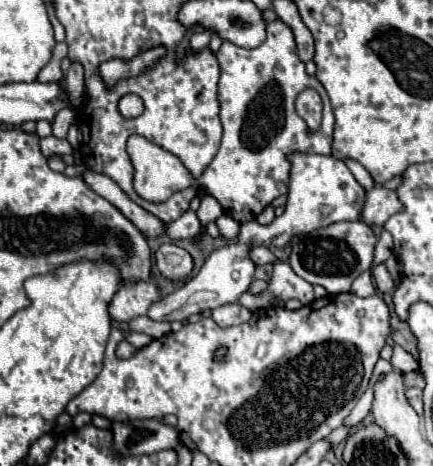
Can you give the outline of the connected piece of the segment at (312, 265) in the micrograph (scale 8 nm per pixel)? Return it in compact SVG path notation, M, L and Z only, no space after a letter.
M363 221L333 223L331 227L321 227L305 235L295 235L291 239L289 265L299 277L303 277L311 285L325 287L329 295L347 293L351 289L353 279L363 271L371 269L375 243L377 237L373 235L371 227L365 225Z

